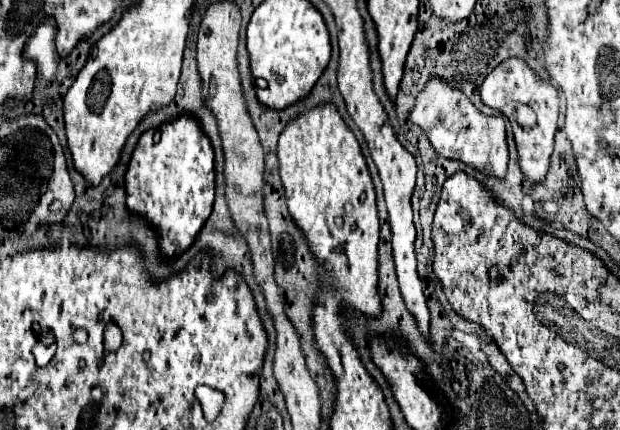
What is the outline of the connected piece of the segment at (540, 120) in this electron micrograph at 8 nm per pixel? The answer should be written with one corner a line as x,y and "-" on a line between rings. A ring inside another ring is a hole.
507,59
499,67
495,67
483,81
479,95
485,105
497,107
505,117
509,117
517,151
521,157
521,169
525,175
541,183
545,179
545,173
549,169
549,157
553,153
553,139
557,133
557,115
559,115
559,97
553,85
543,81
523,59
-
519,107
527,107
533,111
535,119
533,121
521,121
519,119
-
517,109
517,111
515,111

